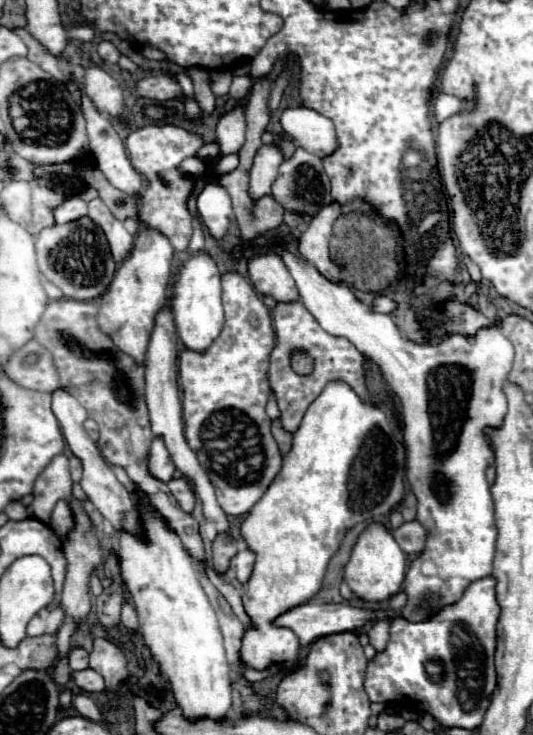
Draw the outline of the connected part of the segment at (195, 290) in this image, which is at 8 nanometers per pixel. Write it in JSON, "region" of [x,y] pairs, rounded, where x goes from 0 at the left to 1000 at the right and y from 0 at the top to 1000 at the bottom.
{"region":[[[381,341],[358,344],[355,355],[336,366],[332,382],[325,388],[321,418],[325,418],[325,429],[328,429],[332,453],[336,453],[340,467],[347,469],[347,475],[385,480],[418,448],[418,415],[415,415],[411,380],[415,380],[415,371],[411,371],[403,355]]]}

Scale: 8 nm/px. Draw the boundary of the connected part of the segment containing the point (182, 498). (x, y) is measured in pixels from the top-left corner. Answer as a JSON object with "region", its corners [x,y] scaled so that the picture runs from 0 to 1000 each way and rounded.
{"region":[[[347,649],[321,652],[321,654],[317,654],[317,665],[321,665],[321,671],[328,673],[328,679],[336,682],[340,693],[351,695],[351,698],[358,698],[362,690],[366,690],[366,671],[362,671],[355,654],[351,654]]]}

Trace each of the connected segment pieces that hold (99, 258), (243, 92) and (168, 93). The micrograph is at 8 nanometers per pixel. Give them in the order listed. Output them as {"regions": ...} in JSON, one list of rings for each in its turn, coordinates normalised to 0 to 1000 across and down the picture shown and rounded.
{"regions":[[[[148,295],[148,301],[133,301],[126,306],[99,306],[96,312],[77,312],[66,325],[66,339],[77,371],[88,382],[107,388],[126,407],[186,407],[216,374],[216,355],[208,350],[197,317],[167,295]]],[[[437,105],[437,113],[433,113],[433,124],[430,129],[441,135],[441,137],[456,137],[471,121],[471,107],[467,105]]],[[[291,102],[291,105],[265,107],[253,118],[253,127],[265,129],[265,132],[276,132],[280,137],[310,140],[310,137],[340,129],[340,118],[317,102]]]]}

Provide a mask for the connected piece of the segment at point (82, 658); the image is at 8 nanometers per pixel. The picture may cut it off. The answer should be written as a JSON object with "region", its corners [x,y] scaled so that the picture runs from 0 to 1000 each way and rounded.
{"region":[[[137,880],[129,886],[126,897],[129,897],[129,907],[137,913],[148,913],[148,910],[163,910],[167,907],[167,888],[156,880]]]}

